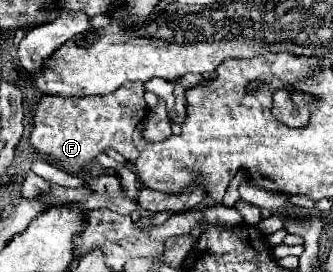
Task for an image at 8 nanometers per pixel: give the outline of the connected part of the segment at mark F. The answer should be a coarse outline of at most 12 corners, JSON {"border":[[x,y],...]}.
{"border":[[143,82],[41,96],[29,144],[81,172],[105,150],[135,162]]}

